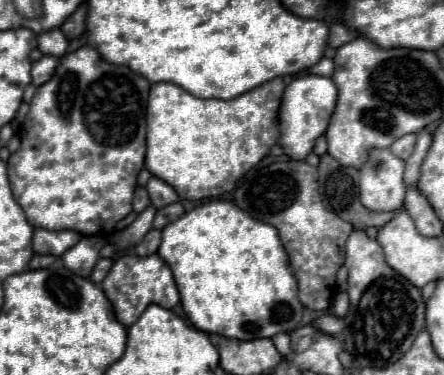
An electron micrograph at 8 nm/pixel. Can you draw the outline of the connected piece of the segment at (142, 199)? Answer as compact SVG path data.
M137 187L137 191L135 191L135 199L133 199L133 211L141 213L141 211L145 211L149 205L151 205L151 201L149 201L147 191L145 191L143 187Z

